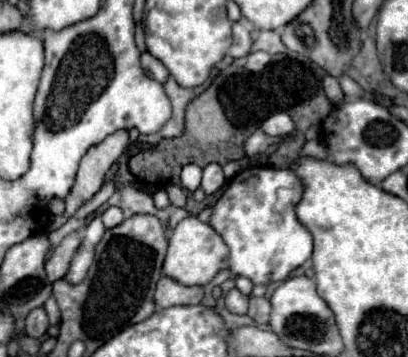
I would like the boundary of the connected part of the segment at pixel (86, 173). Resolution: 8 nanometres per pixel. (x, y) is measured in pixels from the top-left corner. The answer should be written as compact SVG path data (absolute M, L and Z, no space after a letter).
M115 131L99 145L89 147L89 151L83 155L79 163L75 183L65 197L65 205L67 205L65 215L67 217L71 217L85 201L89 201L101 189L105 173L123 155L127 145L129 145L129 133Z

